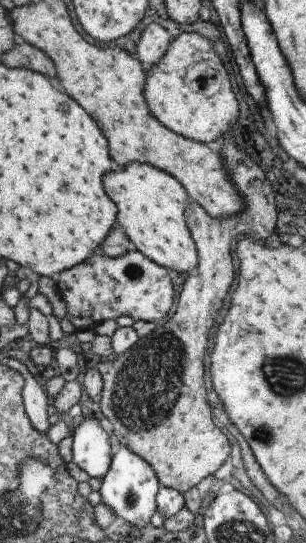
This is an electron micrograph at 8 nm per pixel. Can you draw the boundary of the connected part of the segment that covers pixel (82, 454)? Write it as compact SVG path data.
M83 418L71 433L71 459L91 478L101 479L109 469L112 458L109 435L93 418Z

